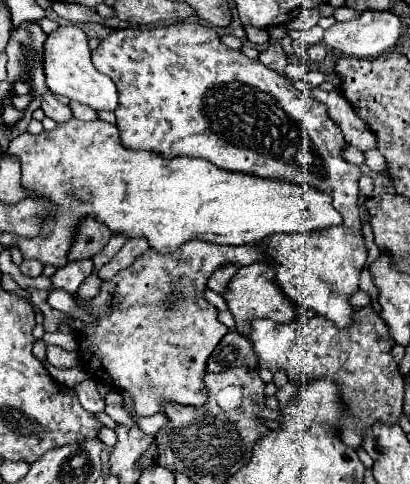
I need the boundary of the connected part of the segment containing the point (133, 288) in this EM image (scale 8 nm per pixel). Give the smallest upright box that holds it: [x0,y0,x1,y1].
[29,240,267,416]

